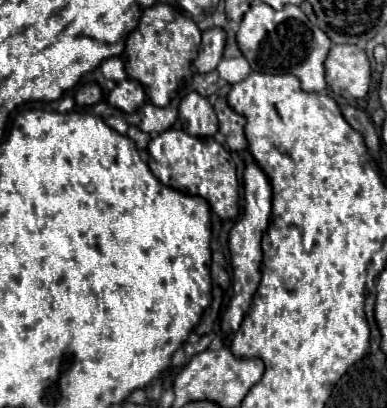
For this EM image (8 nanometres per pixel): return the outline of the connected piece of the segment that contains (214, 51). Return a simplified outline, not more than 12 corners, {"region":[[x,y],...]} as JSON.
{"region":[[218,26],[202,32],[194,60],[198,72],[212,72],[224,52],[226,32]]}

